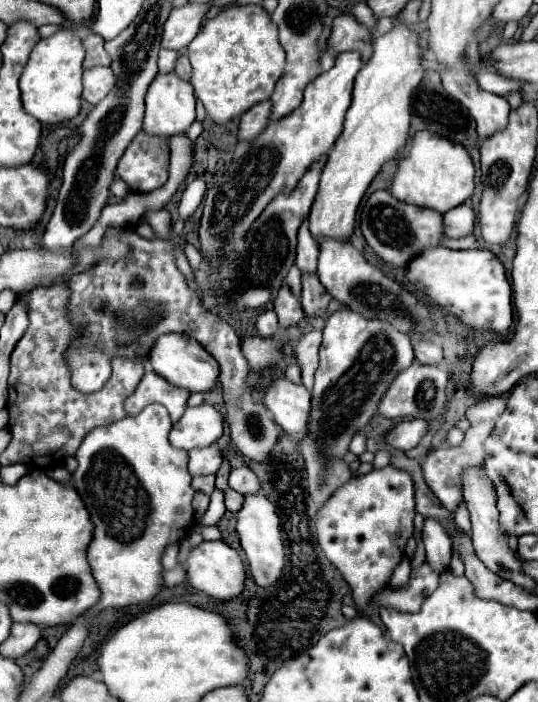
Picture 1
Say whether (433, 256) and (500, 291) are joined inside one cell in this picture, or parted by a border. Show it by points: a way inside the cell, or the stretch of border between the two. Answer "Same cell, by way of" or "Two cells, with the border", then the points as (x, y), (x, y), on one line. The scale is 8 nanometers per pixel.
Same cell, by way of (468, 279)

